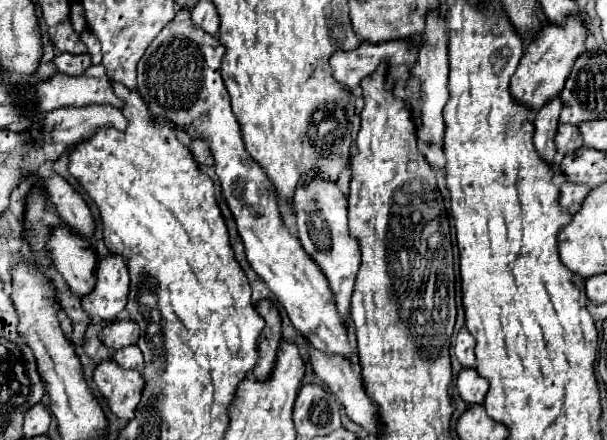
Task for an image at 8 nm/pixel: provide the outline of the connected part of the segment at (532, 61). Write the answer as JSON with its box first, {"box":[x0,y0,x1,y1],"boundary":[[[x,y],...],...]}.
{"box":[510,18,586,114],"boundary":[[[570,18],[564,26],[556,26],[556,24],[546,24],[540,34],[538,40],[530,42],[524,56],[520,58],[520,64],[512,76],[510,82],[510,94],[512,98],[526,106],[532,114],[536,114],[542,106],[548,104],[548,100],[552,100],[554,96],[560,94],[560,90],[564,88],[564,82],[572,70],[574,60],[584,52],[584,40],[586,40],[586,28],[582,26],[580,20]]]}

